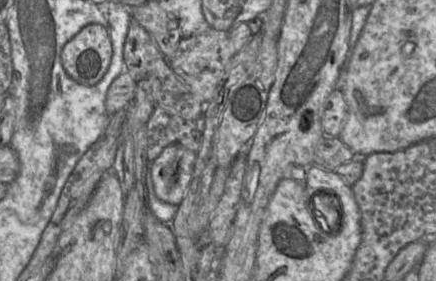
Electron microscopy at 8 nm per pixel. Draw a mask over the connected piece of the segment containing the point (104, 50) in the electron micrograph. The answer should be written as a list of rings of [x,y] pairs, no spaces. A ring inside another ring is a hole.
[[[88,24],[65,44],[61,61],[73,80],[94,86],[107,73],[112,54],[109,29],[101,24]]]

